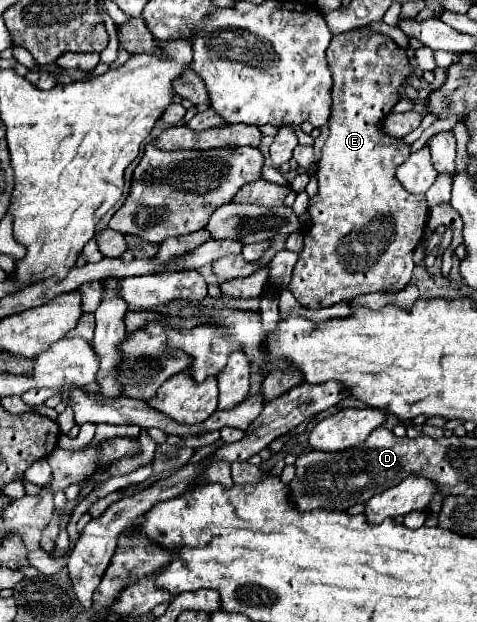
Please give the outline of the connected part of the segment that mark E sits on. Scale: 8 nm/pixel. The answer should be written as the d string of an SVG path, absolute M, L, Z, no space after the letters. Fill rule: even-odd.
M355 29L333 37L327 49L327 63L333 75L333 111L329 119L331 135L323 145L317 163L319 191L309 199L309 227L303 227L303 249L293 269L287 289L307 309L321 309L371 291L399 291L411 281L413 251L423 241L429 207L423 195L411 195L397 181L395 171L411 155L401 139L381 133L379 123L399 101L399 87L411 75L407 51L391 37L367 29Z

